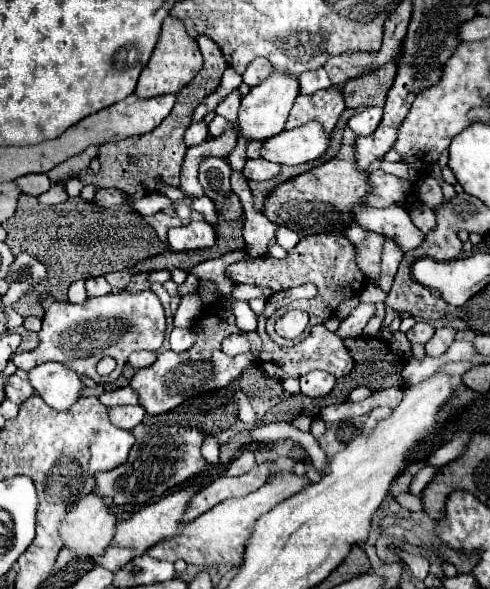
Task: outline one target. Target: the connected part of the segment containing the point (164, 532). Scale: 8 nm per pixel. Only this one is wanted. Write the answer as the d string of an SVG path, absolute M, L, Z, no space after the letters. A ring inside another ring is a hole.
M194 485L194 487L188 487L188 489L180 489L168 497L162 497L160 501L152 503L152 505L144 505L142 509L138 509L130 519L126 521L120 521L118 523L118 531L116 531L116 537L112 539L108 551L104 555L100 555L100 559L94 559L96 565L116 573L120 571L130 559L142 555L148 551L148 547L154 547L156 543L164 541L164 539L170 539L178 533L180 529L180 521L182 521L182 515L186 511L186 505L190 501L190 497L200 489L200 485Z

